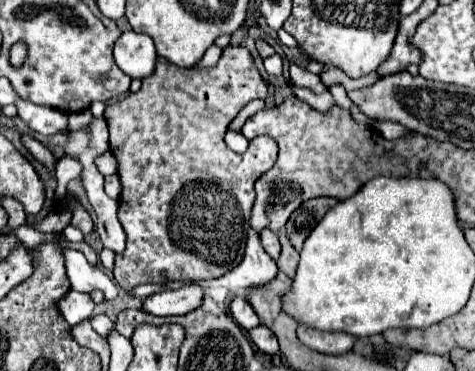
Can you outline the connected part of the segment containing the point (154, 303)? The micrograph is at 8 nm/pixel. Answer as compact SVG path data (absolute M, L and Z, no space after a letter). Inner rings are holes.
M185 285L181 289L161 291L161 293L149 295L143 301L143 311L153 315L185 315L201 307L203 295L205 295L203 287L199 285Z

